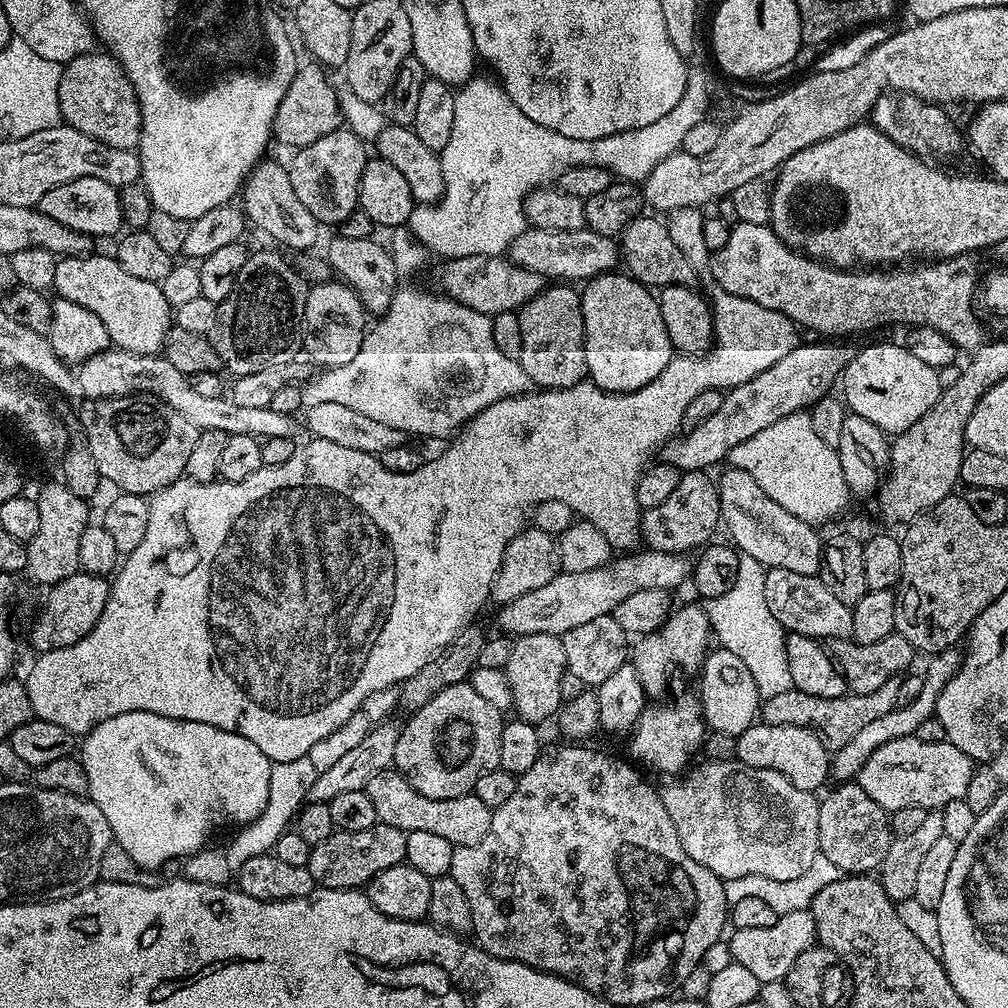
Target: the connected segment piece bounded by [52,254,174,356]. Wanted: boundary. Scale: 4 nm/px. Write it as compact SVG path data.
M111 255L66 256L56 261L52 288L62 300L78 302L94 314L98 314L106 334L121 352L155 356L168 343L168 333L174 324L174 310L166 302L159 284L142 282L134 278Z

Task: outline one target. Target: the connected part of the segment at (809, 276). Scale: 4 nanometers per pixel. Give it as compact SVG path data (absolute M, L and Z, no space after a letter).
M744 222L737 223L735 227L731 229L726 238L726 246L722 246L722 250L711 253L710 259L712 259L712 276L716 279L716 284L720 287L721 293L737 296L743 300L749 300L754 302L758 306L766 306L766 310L771 312L777 312L782 314L793 324L799 326L801 329L809 328L812 332L821 332L821 337L824 338L844 338L840 336L852 336L855 332L866 332L870 328L880 328L884 323L888 324L906 324L905 326L917 326L932 327L934 330L942 335L946 335L949 341L956 346L957 349L963 350L975 350L985 343L986 336L984 336L984 328L980 325L981 317L978 315L976 309L973 307L973 289L974 278L968 272L955 272L951 268L951 263L948 262L924 262L919 266L912 266L909 272L900 272L904 270L892 270L887 276L887 271L884 270L841 270L839 268L831 267L823 262L813 260L801 253L793 252L792 249L787 248L783 242L776 237L771 227L767 223L761 222L761 224L744 224Z

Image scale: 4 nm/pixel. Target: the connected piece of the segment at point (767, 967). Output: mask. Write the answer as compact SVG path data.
M788 910L785 916L784 913L777 915L774 926L757 926L754 930L737 928L731 934L733 936L729 935L726 943L734 963L738 966L746 966L746 970L750 970L750 974L754 974L754 978L758 978L761 984L784 980L790 966L794 966L794 958L798 958L798 954L802 954L817 943L816 928L812 924L811 911L808 910Z

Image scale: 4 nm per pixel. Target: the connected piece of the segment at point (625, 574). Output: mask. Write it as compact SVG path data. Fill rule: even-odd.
M643 550L637 556L624 556L621 560L613 559L604 567L584 573L557 571L556 577L530 594L514 598L514 602L503 605L503 631L510 637L526 634L550 634L564 637L567 632L580 628L583 624L599 621L599 616L607 612L615 613L627 596L641 592L644 588L663 588L673 590L690 576L690 564L683 555L675 552L653 552Z

